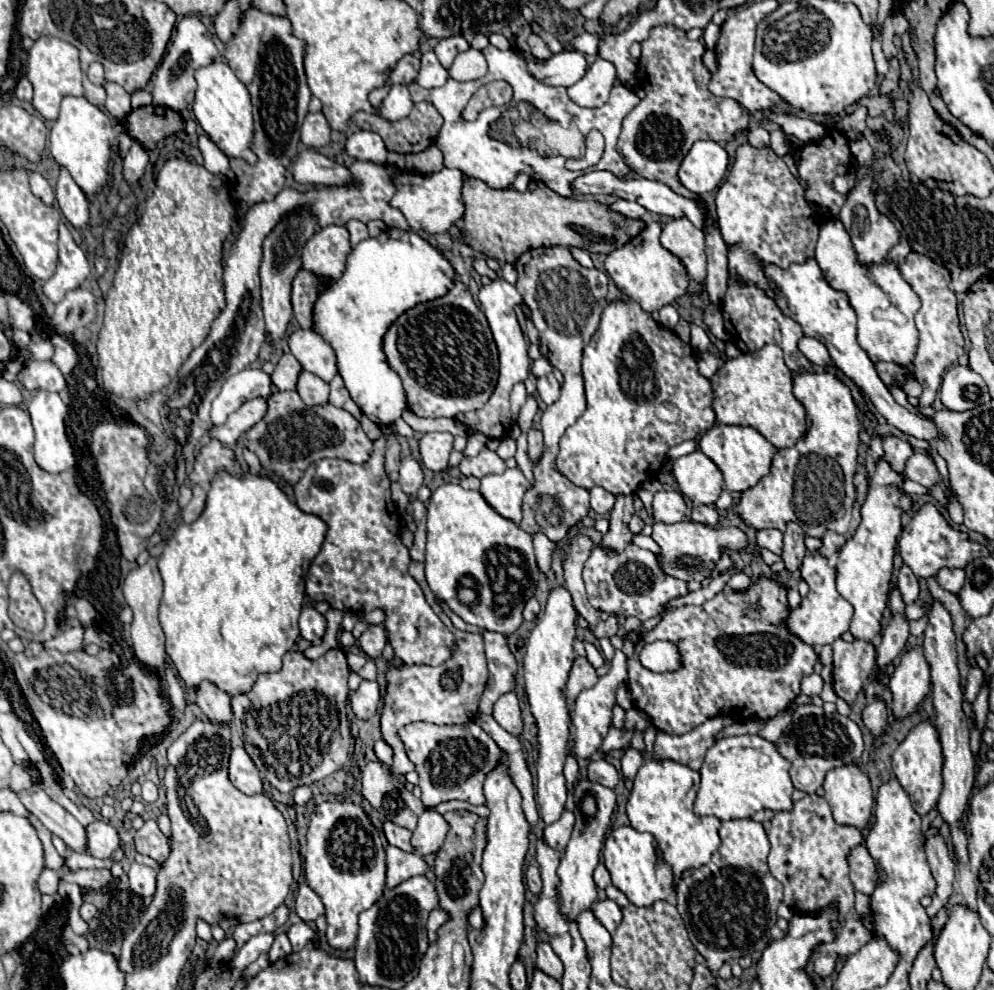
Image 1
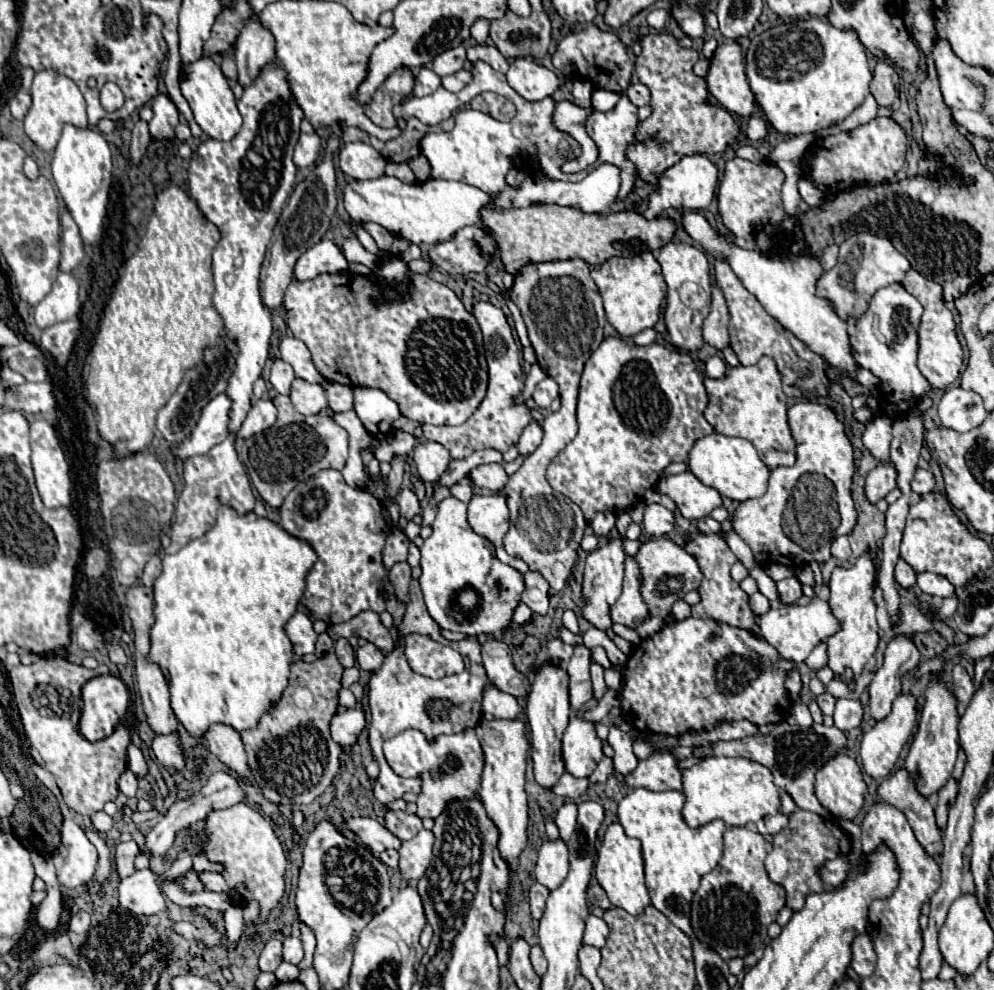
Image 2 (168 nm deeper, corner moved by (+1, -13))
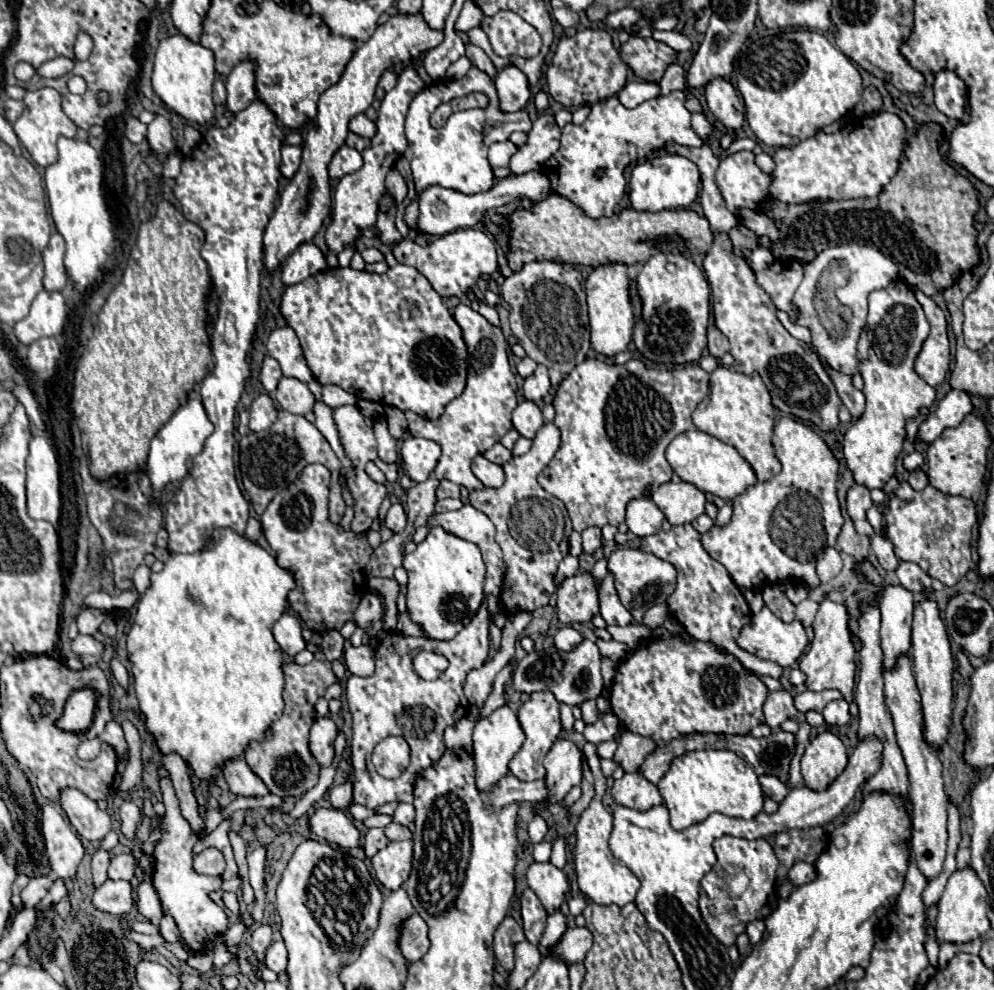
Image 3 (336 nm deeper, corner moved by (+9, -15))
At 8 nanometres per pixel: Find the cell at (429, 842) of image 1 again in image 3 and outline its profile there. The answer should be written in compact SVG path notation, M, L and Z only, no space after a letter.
M413 840L389 842L387 848L379 850L371 858L377 880L389 890L397 890L407 880L411 872L411 862L413 862Z

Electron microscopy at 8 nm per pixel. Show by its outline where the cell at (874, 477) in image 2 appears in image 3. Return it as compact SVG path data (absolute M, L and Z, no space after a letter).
M855 484L853 488L849 488L847 492L847 512L851 516L851 520L863 520L865 512L873 506L871 494L867 486Z

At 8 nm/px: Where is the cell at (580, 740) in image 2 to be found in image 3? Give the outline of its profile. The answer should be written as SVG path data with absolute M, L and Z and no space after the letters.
M557 738L555 744L551 746L549 754L545 756L543 764L547 768L547 776L545 782L551 788L551 796L549 802L557 802L563 800L565 794L581 782L581 774L583 774L583 750L567 740L567 738Z

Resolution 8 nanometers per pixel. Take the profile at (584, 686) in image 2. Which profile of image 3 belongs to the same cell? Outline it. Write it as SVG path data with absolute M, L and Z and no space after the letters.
M571 626L561 628L561 630L555 634L555 646L557 646L559 650L563 650L563 652L571 652L573 648L577 648L577 646L581 644L581 640L583 640L583 636L581 636L575 628L571 628Z

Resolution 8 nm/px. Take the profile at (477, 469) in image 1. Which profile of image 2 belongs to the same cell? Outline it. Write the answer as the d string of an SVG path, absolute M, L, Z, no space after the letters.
M481 464L471 470L471 480L481 490L497 492L507 484L507 474L501 464Z

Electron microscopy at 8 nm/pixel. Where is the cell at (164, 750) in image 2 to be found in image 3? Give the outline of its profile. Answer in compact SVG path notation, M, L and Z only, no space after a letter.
M167 776L159 778L161 784L161 794L163 794L163 804L167 808L165 816L163 816L163 826L165 826L165 834L163 840L157 844L155 848L155 874L153 874L153 886L161 898L161 906L167 914L171 914L181 930L183 942L195 950L195 952L203 952L203 944L207 940L211 940L217 934L225 932L227 926L227 916L225 912L209 898L211 892L219 892L221 890L221 878L213 878L213 876L203 876L193 872L191 868L191 848L197 842L197 836L193 836L189 822L183 818L181 810L179 810L179 800L177 794L173 790L173 784Z

